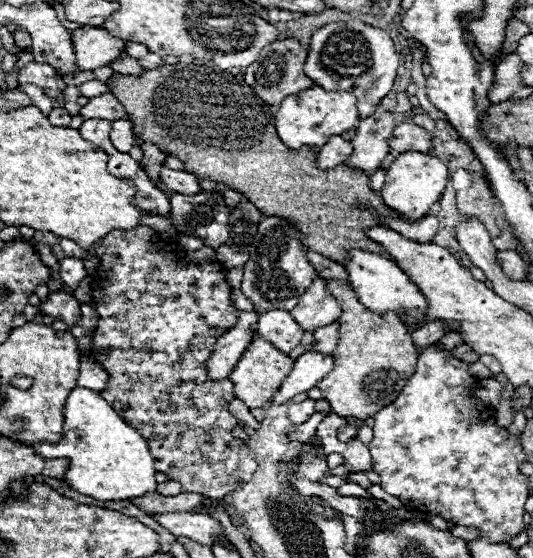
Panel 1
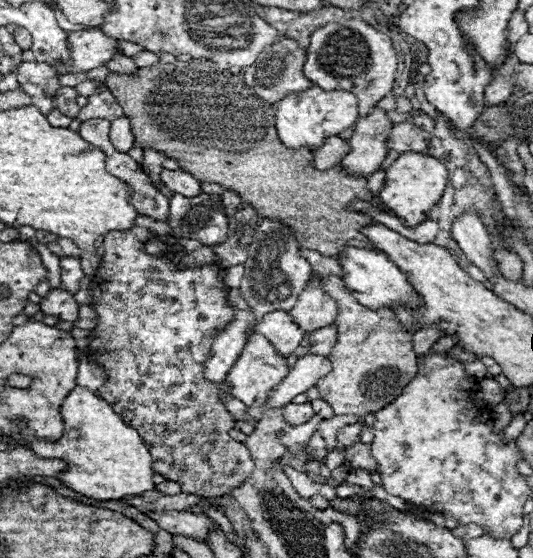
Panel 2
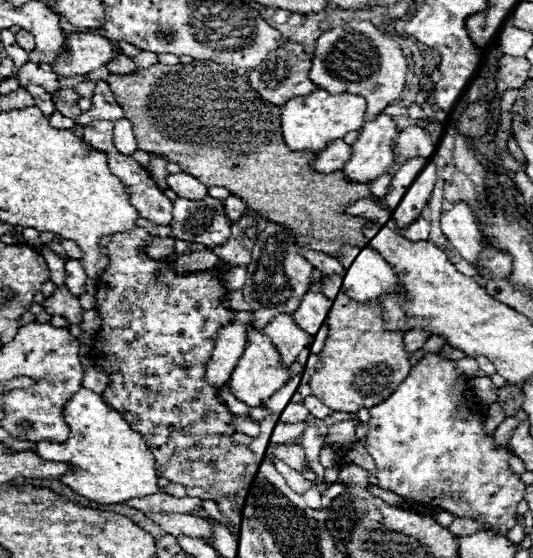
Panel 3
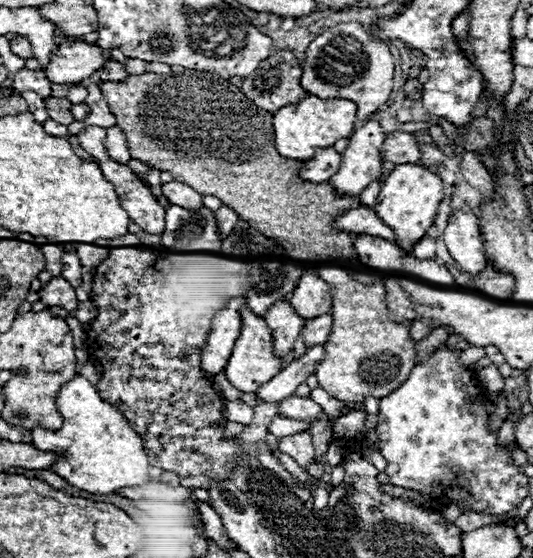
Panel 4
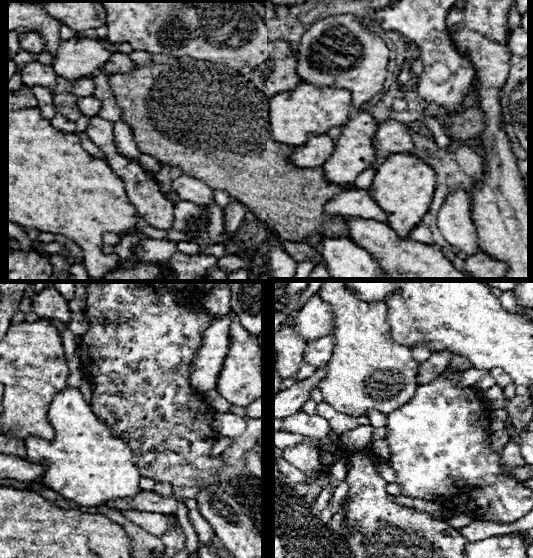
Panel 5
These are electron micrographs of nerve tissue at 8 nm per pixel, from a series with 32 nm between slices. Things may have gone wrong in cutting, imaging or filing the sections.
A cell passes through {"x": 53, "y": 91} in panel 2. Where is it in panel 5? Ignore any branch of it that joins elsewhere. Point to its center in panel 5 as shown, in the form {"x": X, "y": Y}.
{"x": 36, "y": 75}

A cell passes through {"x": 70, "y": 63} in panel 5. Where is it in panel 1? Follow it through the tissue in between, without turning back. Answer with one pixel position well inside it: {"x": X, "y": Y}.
{"x": 93, "y": 48}

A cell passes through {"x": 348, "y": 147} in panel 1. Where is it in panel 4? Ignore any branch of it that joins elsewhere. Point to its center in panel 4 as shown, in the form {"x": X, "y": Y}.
{"x": 325, "y": 165}

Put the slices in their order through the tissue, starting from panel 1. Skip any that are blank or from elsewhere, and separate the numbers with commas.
1, 2, 3, 4, 5

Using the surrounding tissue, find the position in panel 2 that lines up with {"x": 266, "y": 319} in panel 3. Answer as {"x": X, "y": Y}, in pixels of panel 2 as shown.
{"x": 262, "y": 317}

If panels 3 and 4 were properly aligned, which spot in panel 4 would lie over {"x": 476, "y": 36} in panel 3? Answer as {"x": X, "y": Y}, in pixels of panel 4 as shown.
{"x": 462, "y": 36}

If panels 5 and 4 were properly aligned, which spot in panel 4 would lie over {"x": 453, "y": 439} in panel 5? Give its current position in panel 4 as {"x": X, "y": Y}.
{"x": 446, "y": 425}

